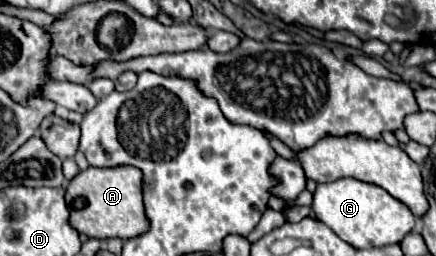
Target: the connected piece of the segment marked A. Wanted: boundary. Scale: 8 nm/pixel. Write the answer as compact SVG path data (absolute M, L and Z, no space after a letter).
M130 165L112 169L88 167L86 171L80 171L68 183L66 205L70 209L70 225L86 237L130 239L148 229L142 203L142 171Z

